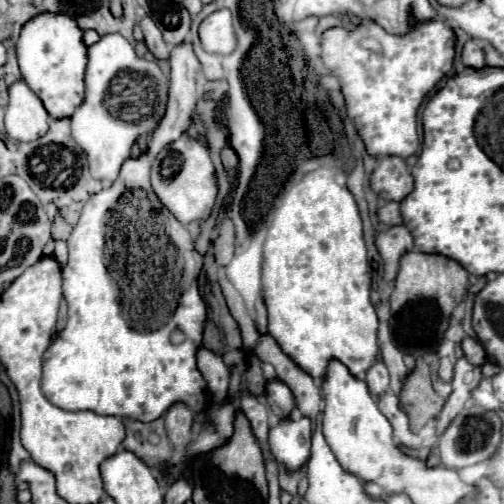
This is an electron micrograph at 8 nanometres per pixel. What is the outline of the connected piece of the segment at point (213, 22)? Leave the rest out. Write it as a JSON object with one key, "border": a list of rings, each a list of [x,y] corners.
{"border":[[[227,8],[215,10],[199,26],[199,38],[205,52],[231,54],[235,50],[235,32],[231,26],[231,12]]]}

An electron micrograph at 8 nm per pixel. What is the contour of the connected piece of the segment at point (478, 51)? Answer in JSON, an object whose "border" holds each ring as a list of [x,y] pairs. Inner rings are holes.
{"border":[[[467,40],[461,60],[469,68],[483,68],[485,66],[485,52],[483,52],[483,48],[479,48],[479,44],[475,40]]]}

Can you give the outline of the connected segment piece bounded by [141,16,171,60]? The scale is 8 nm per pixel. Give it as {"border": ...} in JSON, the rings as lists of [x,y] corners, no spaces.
{"border":[[[145,16],[145,18],[141,20],[141,30],[143,30],[145,44],[147,44],[149,52],[151,52],[157,60],[169,60],[171,46],[163,40],[161,30],[155,26],[155,22],[153,22],[149,16]]]}

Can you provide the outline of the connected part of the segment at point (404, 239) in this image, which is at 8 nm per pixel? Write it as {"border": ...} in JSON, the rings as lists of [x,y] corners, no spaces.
{"border":[[[399,224],[399,226],[389,226],[383,232],[377,232],[375,238],[375,246],[383,258],[385,270],[383,270],[383,278],[385,280],[395,280],[397,270],[399,270],[399,258],[401,254],[413,250],[413,236],[407,230],[407,226]]]}

